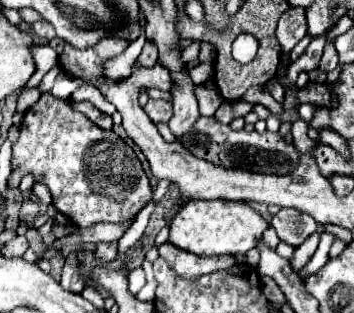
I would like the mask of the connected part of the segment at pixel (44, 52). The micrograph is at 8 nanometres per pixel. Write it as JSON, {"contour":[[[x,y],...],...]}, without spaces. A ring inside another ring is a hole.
{"contour":[[[36,45],[36,47],[32,49],[32,53],[38,53],[38,57],[34,55],[34,59],[36,59],[36,73],[34,73],[32,79],[26,83],[26,89],[28,89],[28,87],[36,87],[36,85],[40,83],[40,79],[42,79],[54,65],[58,65],[58,55],[56,55],[56,51],[54,51],[50,45]]]}

